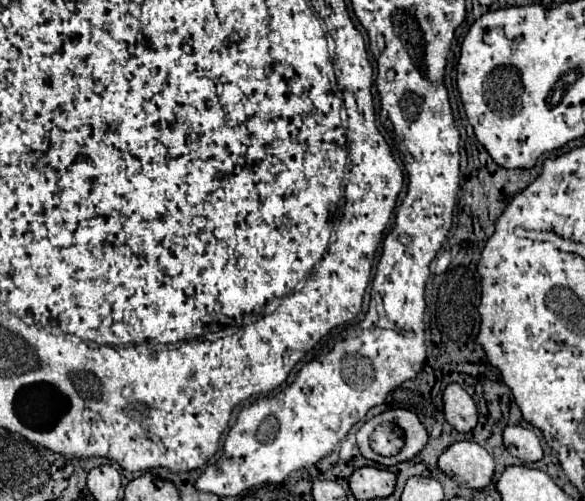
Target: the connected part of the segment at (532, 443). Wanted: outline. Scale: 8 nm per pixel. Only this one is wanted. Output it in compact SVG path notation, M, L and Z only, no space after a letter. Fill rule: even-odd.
M511 425L503 433L503 441L505 441L507 451L515 455L517 459L521 459L523 463L537 463L543 459L543 449L533 429Z

